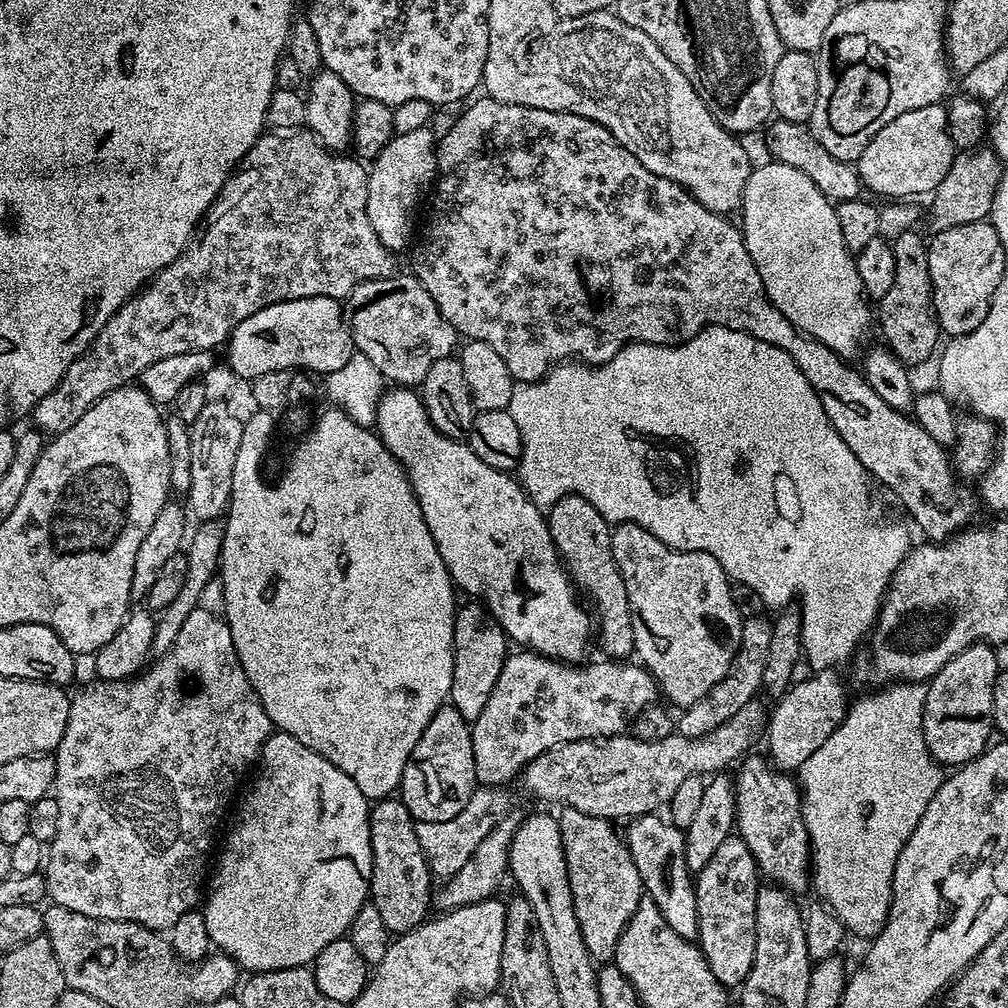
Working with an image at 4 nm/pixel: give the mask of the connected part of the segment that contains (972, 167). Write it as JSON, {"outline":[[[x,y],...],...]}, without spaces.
{"outline":[[[988,146],[957,151],[946,178],[930,193],[932,205],[928,208],[929,233],[950,230],[954,226],[966,226],[966,222],[988,220],[992,214],[992,202],[1000,181],[1000,159]]]}

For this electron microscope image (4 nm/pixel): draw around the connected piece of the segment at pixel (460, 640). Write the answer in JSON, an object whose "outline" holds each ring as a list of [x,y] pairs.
{"outline":[[[467,603],[457,607],[454,618],[454,678],[448,700],[451,708],[471,722],[486,710],[486,701],[494,694],[498,674],[502,674],[502,666],[510,655],[510,641],[483,604]]]}

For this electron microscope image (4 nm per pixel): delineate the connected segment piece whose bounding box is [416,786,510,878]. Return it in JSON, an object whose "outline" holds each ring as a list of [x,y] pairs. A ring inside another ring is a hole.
{"outline":[[[478,786],[470,794],[470,802],[466,802],[466,806],[462,806],[454,818],[446,818],[446,822],[417,823],[418,843],[422,845],[422,854],[426,854],[428,869],[432,871],[433,877],[447,878],[466,866],[474,850],[478,850],[478,842],[482,842],[482,838],[494,830],[496,823],[508,815],[508,791],[504,786]]]}

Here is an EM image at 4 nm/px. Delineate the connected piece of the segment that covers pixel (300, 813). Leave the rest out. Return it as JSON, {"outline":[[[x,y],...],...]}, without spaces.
{"outline":[[[279,730],[273,731],[272,735],[266,738],[266,742],[260,751],[258,769],[260,773],[252,784],[252,789],[244,796],[240,805],[235,805],[231,813],[232,825],[224,836],[224,845],[219,845],[218,855],[214,860],[214,872],[216,877],[211,877],[212,893],[207,893],[202,904],[202,911],[206,918],[206,934],[213,949],[219,950],[223,955],[229,956],[236,963],[237,968],[248,974],[258,972],[273,972],[276,968],[302,968],[311,965],[316,956],[330,946],[330,942],[341,939],[347,933],[348,927],[354,922],[354,914],[369,899],[368,879],[372,876],[372,847],[370,846],[370,822],[368,814],[370,801],[354,786],[352,779],[338,766],[326,762],[322,754],[310,750],[310,746],[302,746],[298,738]]]}

